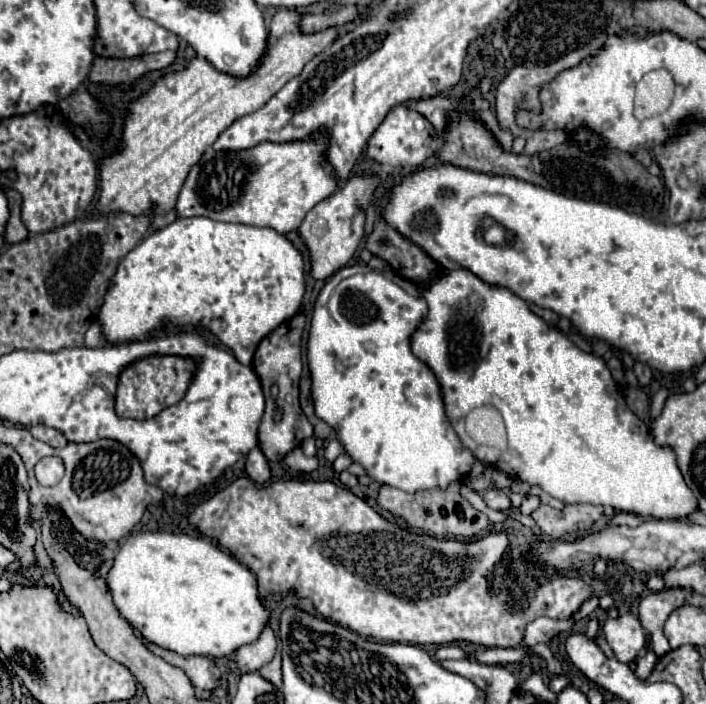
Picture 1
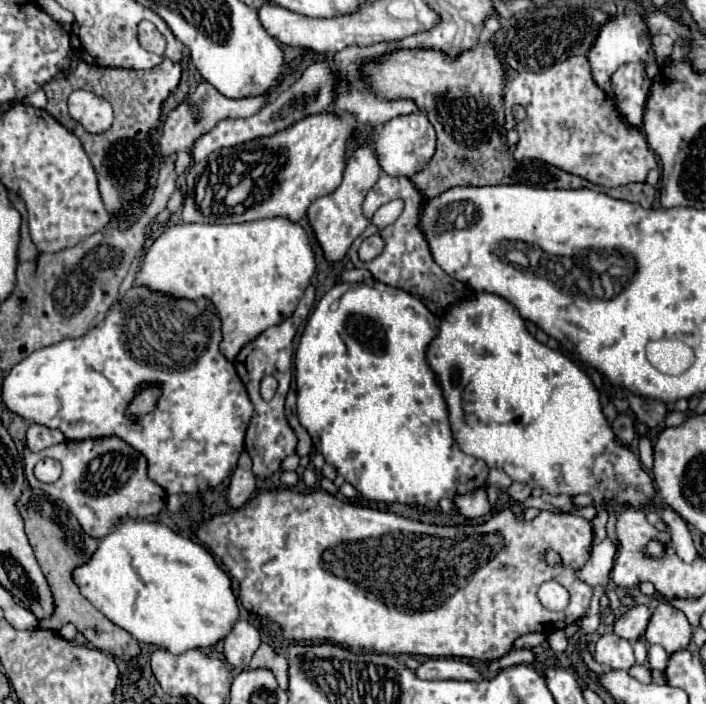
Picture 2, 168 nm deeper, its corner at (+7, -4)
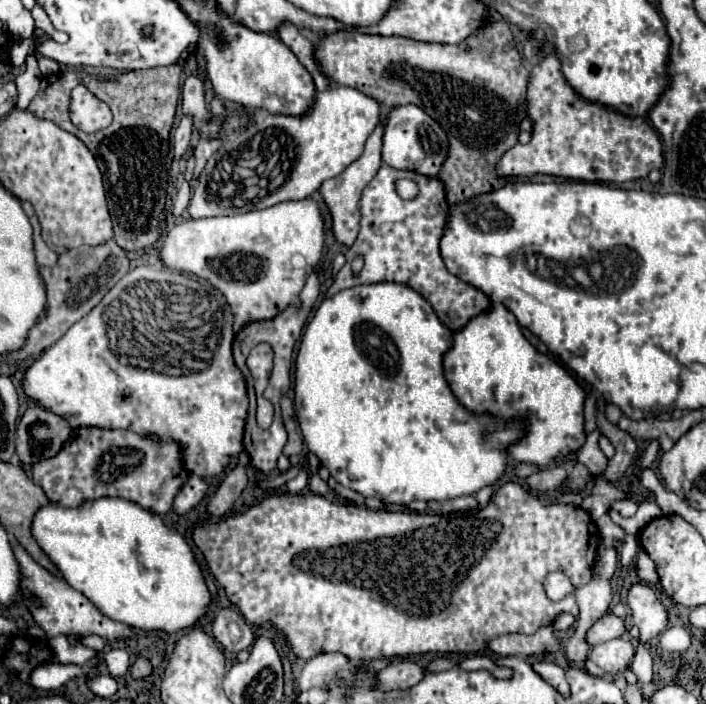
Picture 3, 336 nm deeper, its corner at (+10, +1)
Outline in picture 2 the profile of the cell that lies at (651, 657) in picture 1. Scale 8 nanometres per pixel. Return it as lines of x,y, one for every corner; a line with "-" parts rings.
635,664
635,666
631,666
629,674
631,674
633,678
637,678
639,682
645,682
645,684
653,680
653,678
651,678
651,670
649,670
645,664

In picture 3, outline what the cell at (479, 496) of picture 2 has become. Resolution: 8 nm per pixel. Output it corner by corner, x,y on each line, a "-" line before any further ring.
464,495
464,497
456,497
456,499
448,499
444,503
432,503
430,505
436,513
452,513
452,511
466,511
466,509
476,509
478,501
472,495

